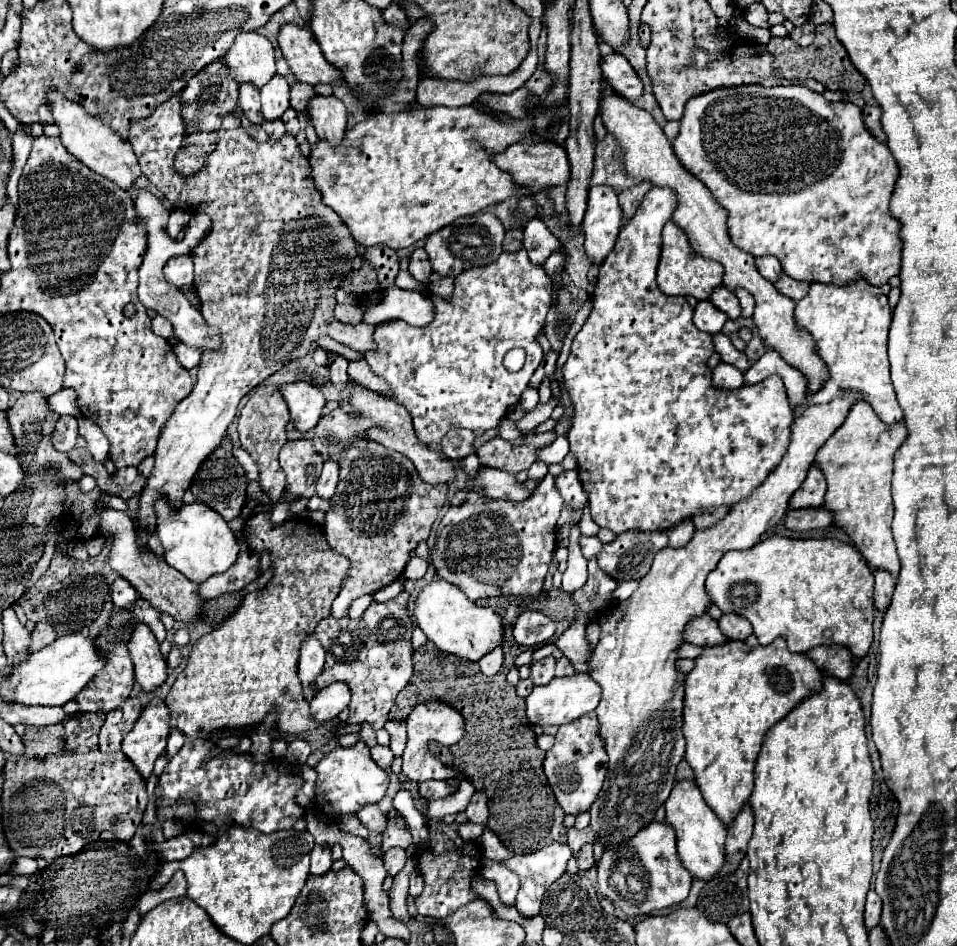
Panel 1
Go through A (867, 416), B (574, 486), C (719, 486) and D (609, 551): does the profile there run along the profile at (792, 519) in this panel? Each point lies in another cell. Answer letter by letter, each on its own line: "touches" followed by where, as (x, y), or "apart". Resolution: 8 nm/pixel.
A: touches (831, 511)
B: apart
C: apart
D: apart

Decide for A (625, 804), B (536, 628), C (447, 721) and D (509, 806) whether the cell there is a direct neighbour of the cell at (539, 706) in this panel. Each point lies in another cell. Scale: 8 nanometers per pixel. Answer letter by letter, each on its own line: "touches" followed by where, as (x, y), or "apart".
A: touches (599, 687)
B: apart
C: apart
D: touches (526, 713)

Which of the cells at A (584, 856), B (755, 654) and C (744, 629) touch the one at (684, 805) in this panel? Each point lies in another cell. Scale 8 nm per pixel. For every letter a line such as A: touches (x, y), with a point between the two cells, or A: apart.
A: apart
B: touches (709, 805)
C: apart

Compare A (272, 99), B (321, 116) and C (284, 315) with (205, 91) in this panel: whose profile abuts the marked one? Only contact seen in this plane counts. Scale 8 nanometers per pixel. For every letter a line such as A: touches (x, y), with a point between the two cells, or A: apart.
A: apart
B: apart
C: touches (182, 115)

